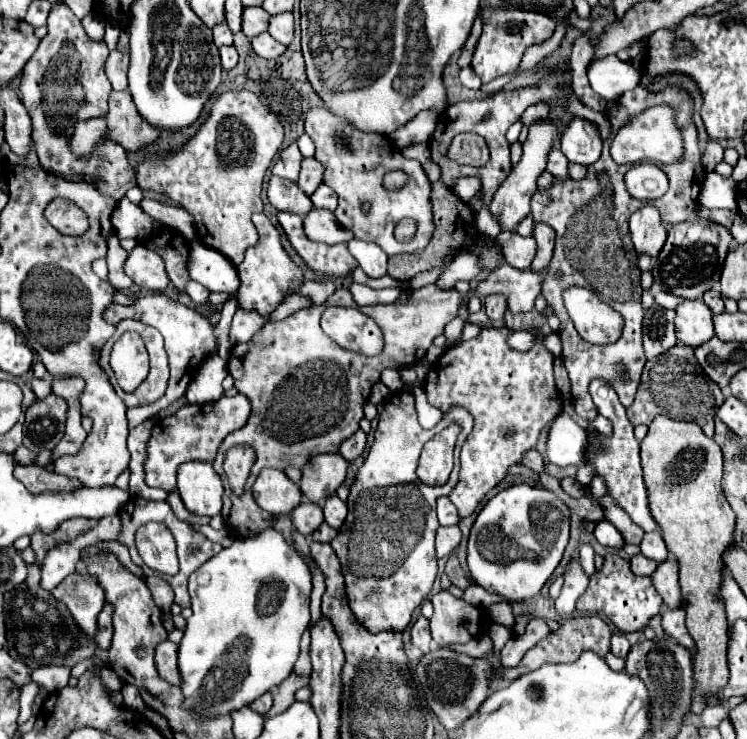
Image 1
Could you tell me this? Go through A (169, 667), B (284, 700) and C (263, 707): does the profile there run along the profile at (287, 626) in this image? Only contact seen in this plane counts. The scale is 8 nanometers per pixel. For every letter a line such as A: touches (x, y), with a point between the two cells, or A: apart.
A: touches (177, 666)
B: touches (280, 683)
C: touches (259, 697)

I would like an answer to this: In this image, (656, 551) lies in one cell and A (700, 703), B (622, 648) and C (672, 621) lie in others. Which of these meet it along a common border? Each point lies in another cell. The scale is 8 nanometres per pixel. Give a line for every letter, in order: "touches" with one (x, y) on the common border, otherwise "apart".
A: touches (665, 543)
B: apart
C: apart

